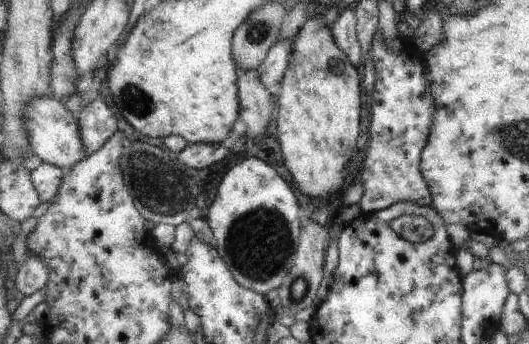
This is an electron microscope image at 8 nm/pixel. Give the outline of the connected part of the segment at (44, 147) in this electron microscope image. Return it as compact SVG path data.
M42 97L26 109L25 119L32 150L43 163L65 170L74 168L88 158L88 147L82 140L78 118L65 108L63 101L54 97Z

